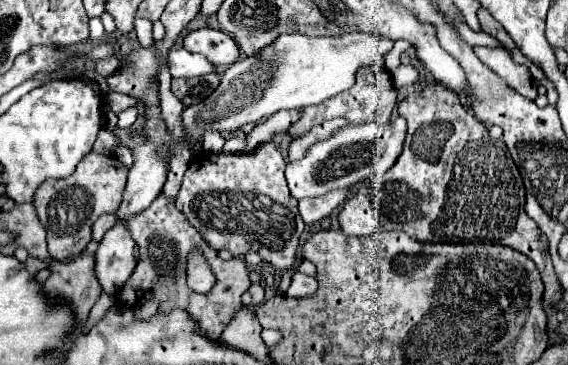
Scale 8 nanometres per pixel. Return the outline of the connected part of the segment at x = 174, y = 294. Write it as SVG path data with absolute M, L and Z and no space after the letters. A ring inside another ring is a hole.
M159 194L147 210L131 218L127 226L139 248L139 262L129 280L123 284L117 302L135 308L143 298L157 298L159 314L169 314L177 308L185 310L199 324L199 334L207 334L207 338L217 340L227 324L233 320L237 310L243 306L241 296L251 286L247 264L241 258L233 258L227 262L219 260L217 252L213 252L207 242L199 238L199 232L183 218L183 214L175 210L175 200L165 198L163 194ZM191 250L201 252L211 272L215 274L217 282L207 294L197 294L187 286L187 256L191 254Z

